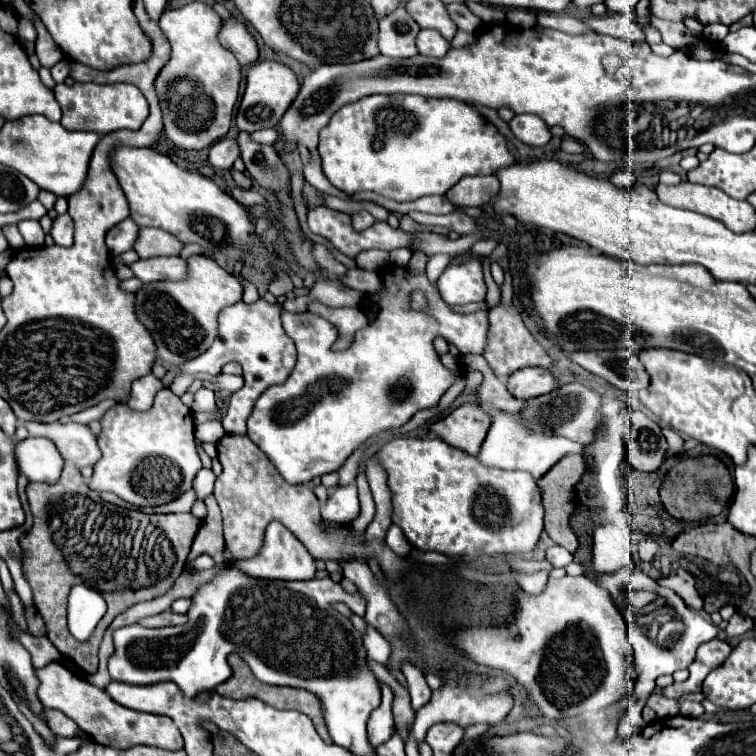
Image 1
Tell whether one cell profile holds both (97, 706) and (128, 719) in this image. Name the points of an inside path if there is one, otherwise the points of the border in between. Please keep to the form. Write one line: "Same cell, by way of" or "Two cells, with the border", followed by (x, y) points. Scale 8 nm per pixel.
Same cell, by way of (114, 717)

